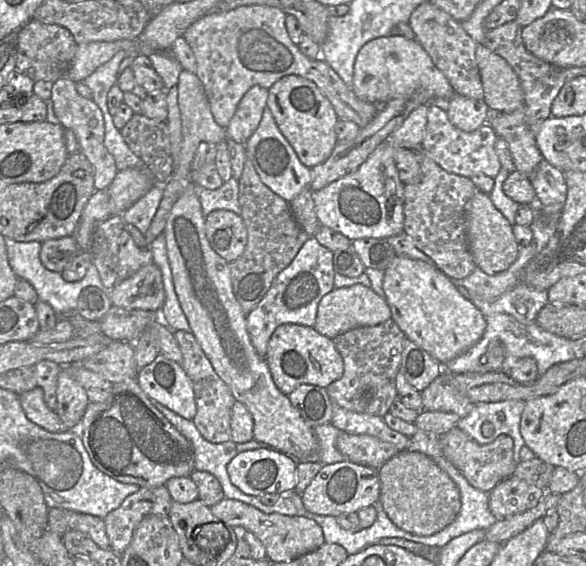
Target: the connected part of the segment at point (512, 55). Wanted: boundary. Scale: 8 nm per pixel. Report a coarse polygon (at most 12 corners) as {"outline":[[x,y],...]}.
{"outline":[[516,21],[487,31],[482,45],[520,80],[523,108],[490,110],[516,171],[543,159],[537,126],[551,116],[564,69],[526,49]]}

